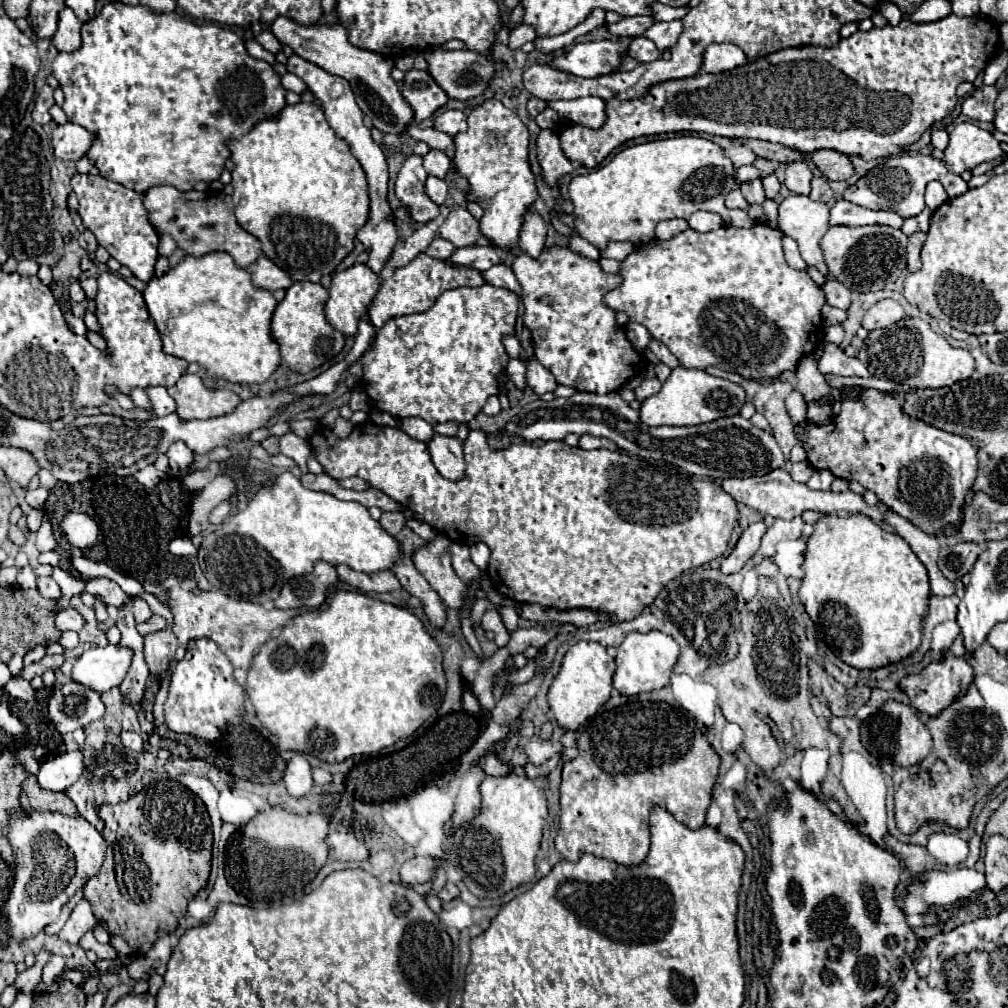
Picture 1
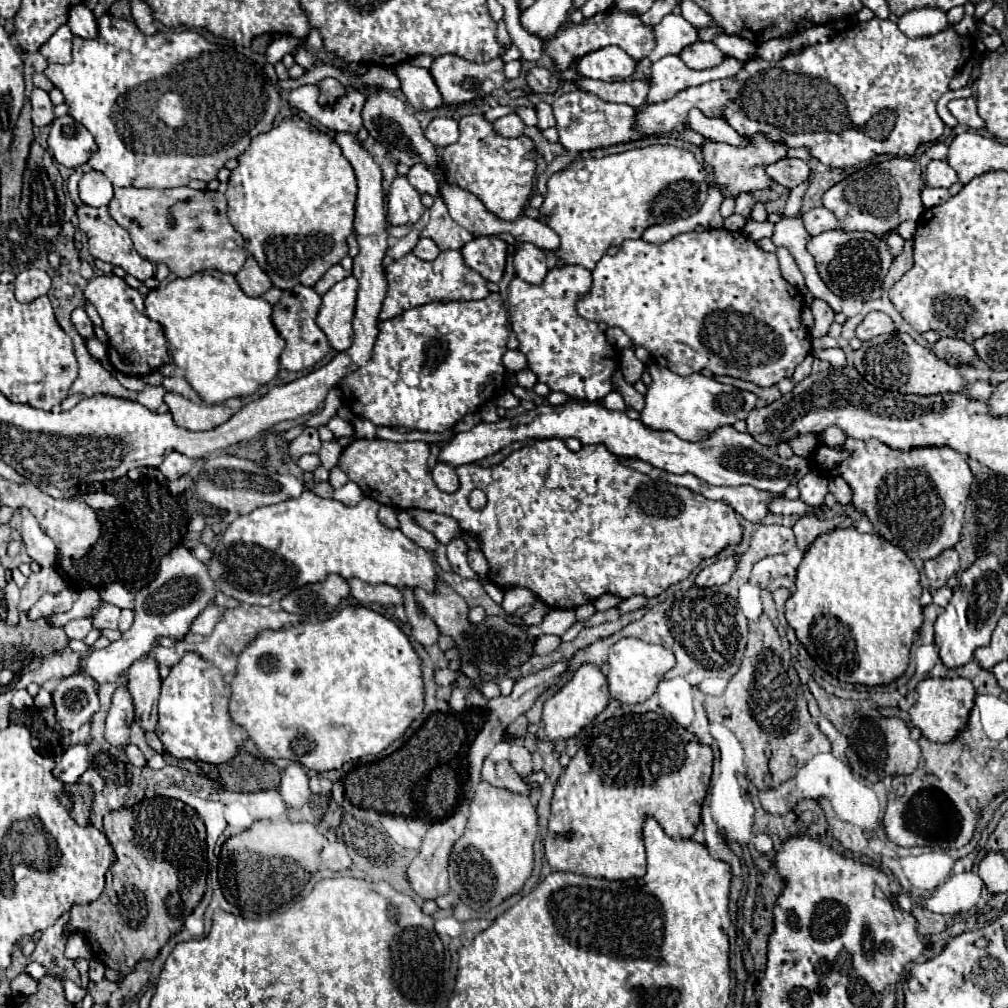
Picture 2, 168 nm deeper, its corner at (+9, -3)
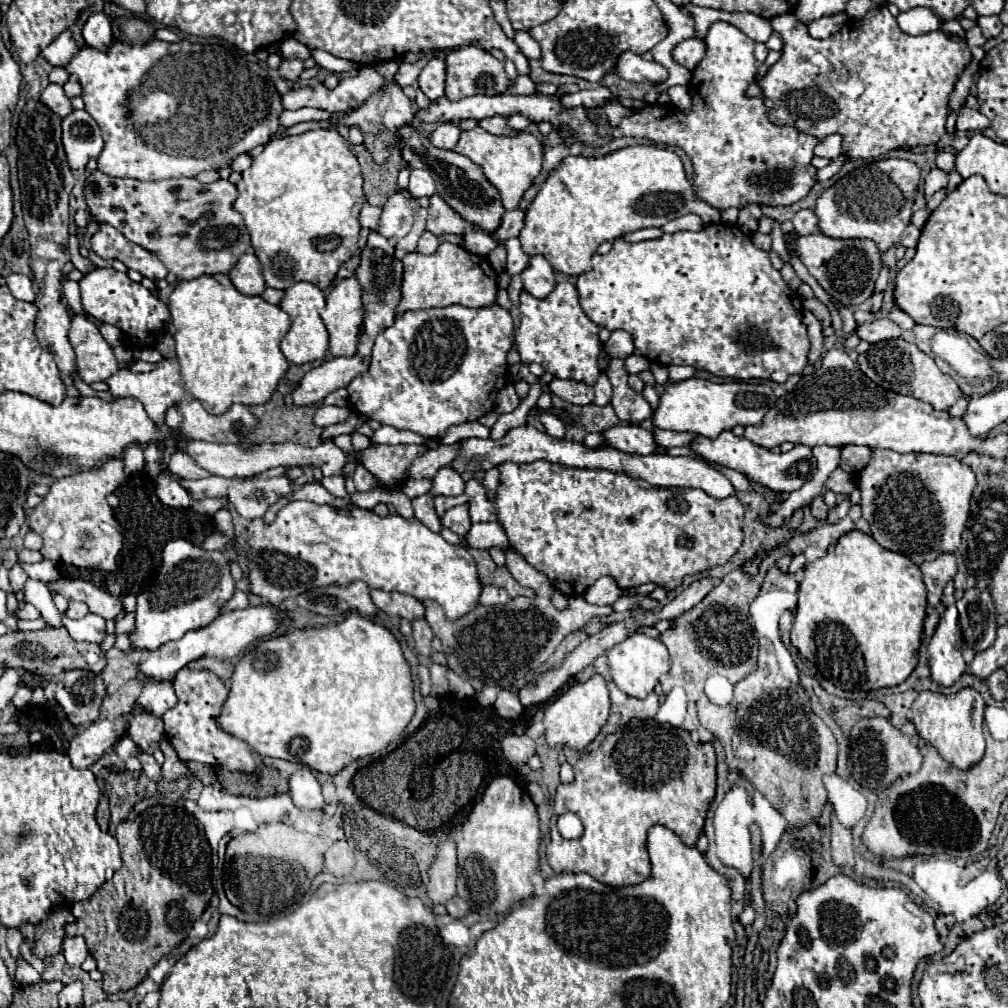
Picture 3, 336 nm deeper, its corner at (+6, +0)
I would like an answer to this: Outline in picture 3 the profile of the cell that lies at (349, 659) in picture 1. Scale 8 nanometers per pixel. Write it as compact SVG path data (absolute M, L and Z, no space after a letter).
M353 612L339 624L331 624L331 626L325 626L325 628L303 628L303 630L295 630L295 632L259 642L255 646L255 650L245 654L235 666L235 672L231 676L231 690L229 690L229 696L227 696L227 700L223 704L223 710L221 710L221 716L219 716L219 726L225 732L229 732L231 736L237 736L239 740L245 740L261 756L283 758L283 760L289 760L289 762L307 764L309 768L313 768L317 772L333 776L333 774L341 772L345 766L349 766L351 762L385 750L391 742L395 742L403 734L403 730L411 722L413 714L415 714L413 680L411 680L411 670L409 670L407 660L403 658L399 642L395 640L395 636L387 628L383 628L383 626L363 618L361 614Z

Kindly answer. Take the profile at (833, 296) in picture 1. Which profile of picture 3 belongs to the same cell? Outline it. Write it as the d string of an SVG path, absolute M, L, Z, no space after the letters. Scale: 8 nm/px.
M817 298L805 300L805 302L803 302L803 306L815 314L815 318L823 324L823 328L831 326L831 316L829 316L829 310L827 310L827 306L825 306L825 304L821 304Z

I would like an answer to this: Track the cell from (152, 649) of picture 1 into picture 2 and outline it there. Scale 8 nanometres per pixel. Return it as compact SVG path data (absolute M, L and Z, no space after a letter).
M152 653L134 661L128 669L128 689L134 699L136 723L144 731L154 731L158 719L158 697L160 697L160 673L158 661Z

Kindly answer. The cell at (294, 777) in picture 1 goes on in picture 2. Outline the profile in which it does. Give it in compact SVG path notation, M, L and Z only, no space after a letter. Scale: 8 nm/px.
M290 763L282 771L282 781L278 791L282 795L282 801L294 809L300 809L308 801L310 797L308 775L300 763Z

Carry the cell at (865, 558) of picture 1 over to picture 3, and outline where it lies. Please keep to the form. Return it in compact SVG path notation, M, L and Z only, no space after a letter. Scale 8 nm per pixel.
M849 532L845 536L841 536L841 540L837 542L837 546L825 556L819 558L811 564L805 566L805 578L799 586L799 604L797 604L797 612L795 612L795 622L793 622L793 630L791 630L791 644L799 650L799 654L803 658L807 658L811 664L817 666L817 670L825 676L825 680L829 680L835 686L841 686L845 690L877 690L877 688L887 688L887 686L897 686L901 684L917 666L917 654L919 654L919 646L921 646L921 634L923 634L923 620L925 620L925 606L927 606L927 590L921 578L921 570L919 566L915 566L907 556L891 552L881 548L871 536L863 534L863 532Z

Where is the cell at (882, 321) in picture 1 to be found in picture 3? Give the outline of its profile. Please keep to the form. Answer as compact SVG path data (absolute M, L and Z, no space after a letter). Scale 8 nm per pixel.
M879 318L871 324L861 324L857 330L857 336L869 344L881 342L881 340L891 340L891 338L899 338L901 336L901 328L891 322L889 318Z

